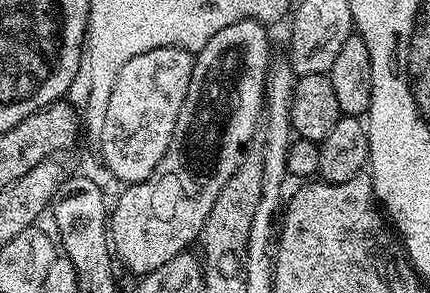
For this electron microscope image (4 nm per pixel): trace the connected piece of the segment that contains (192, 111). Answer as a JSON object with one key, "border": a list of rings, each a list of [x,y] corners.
{"border":[[[244,19],[243,21],[235,21],[235,25],[227,25],[227,29],[219,29],[219,33],[215,33],[215,37],[211,37],[211,41],[207,41],[207,45],[203,45],[201,51],[196,52],[193,60],[193,72],[191,73],[191,85],[187,89],[187,97],[183,101],[183,109],[179,109],[179,117],[175,125],[175,133],[171,145],[167,149],[167,153],[163,153],[163,161],[159,161],[159,165],[155,169],[155,173],[151,173],[151,177],[147,177],[147,181],[142,183],[130,183],[124,188],[125,191],[117,199],[117,204],[112,204],[111,214],[107,219],[107,230],[109,233],[109,242],[111,250],[115,256],[116,262],[121,263],[129,271],[134,271],[134,276],[140,277],[151,273],[155,269],[159,269],[159,265],[167,265],[167,261],[171,261],[176,255],[188,252],[189,247],[198,242],[201,237],[201,230],[207,221],[207,213],[211,213],[211,205],[215,205],[215,197],[219,197],[219,193],[223,189],[223,185],[227,185],[227,181],[231,181],[231,173],[235,173],[235,169],[239,169],[239,165],[244,161],[247,152],[250,150],[249,142],[253,139],[253,134],[258,134],[259,124],[263,119],[263,108],[265,104],[265,79],[266,73],[271,64],[271,56],[269,57],[269,35],[266,24],[260,23],[257,19]]]}

